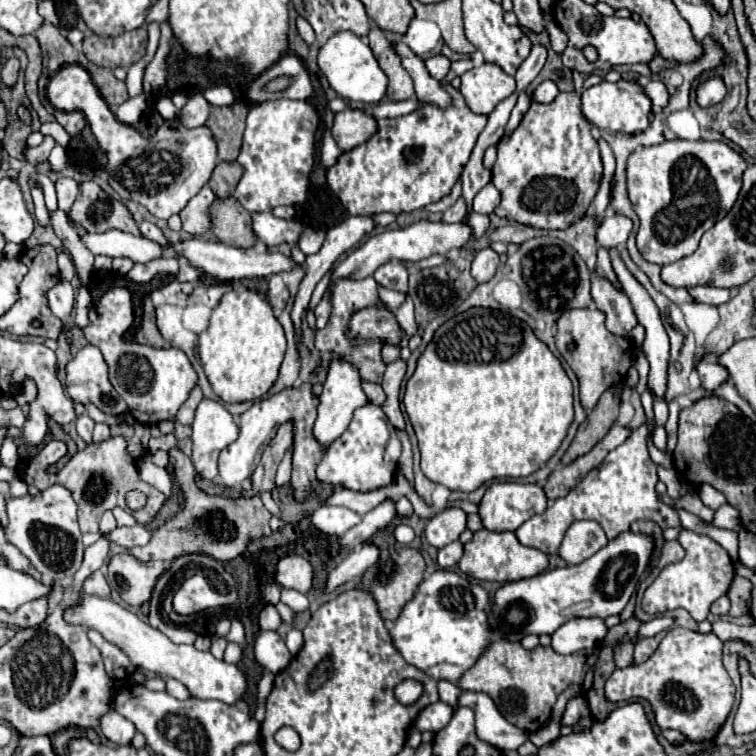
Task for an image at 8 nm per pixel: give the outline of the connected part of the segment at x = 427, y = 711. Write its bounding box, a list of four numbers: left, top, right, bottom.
[414,702,454,732]

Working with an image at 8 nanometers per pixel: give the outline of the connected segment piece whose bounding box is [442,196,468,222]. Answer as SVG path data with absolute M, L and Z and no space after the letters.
M460 196L460 200L456 200L456 204L454 206L450 206L446 212L444 212L444 222L460 222L464 216L466 216L466 208L468 208L468 204L466 204L466 200L464 200L464 196Z

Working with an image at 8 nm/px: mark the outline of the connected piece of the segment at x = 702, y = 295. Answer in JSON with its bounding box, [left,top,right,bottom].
[690,286,732,306]

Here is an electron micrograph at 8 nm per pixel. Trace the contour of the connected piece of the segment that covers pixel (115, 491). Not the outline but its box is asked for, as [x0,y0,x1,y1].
[56,436,166,532]

